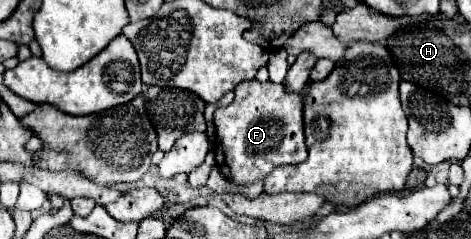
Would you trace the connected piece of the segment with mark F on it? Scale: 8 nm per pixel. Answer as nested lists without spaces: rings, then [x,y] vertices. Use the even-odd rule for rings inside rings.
[[[247,80],[235,88],[235,98],[229,106],[215,110],[215,162],[223,176],[235,184],[253,184],[265,178],[273,168],[299,164],[307,160],[305,136],[303,136],[303,94],[289,94],[283,84]]]

